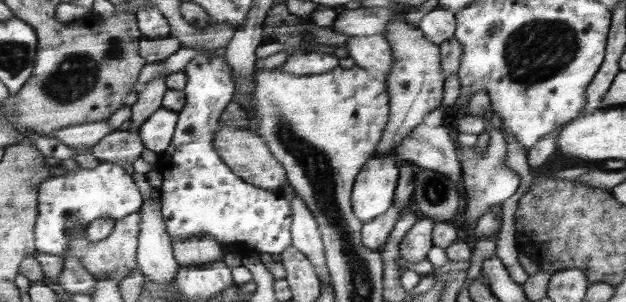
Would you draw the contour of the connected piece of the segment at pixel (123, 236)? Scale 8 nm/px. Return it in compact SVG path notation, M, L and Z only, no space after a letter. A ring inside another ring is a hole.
M138 210L126 218L118 219L113 233L99 241L89 239L87 228L79 229L76 225L72 225L67 232L67 252L64 258L80 259L84 269L92 273L97 281L112 279L122 282L132 274L132 270L139 269L137 250L142 222L143 214Z

